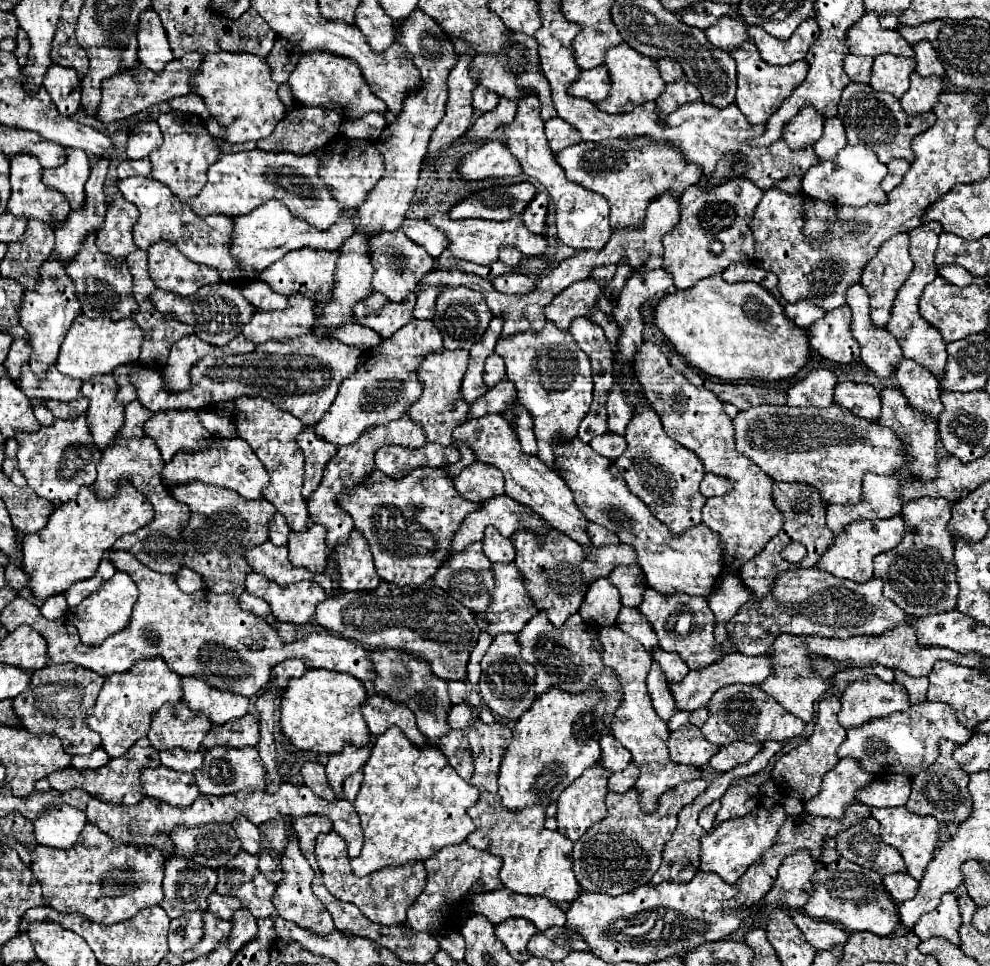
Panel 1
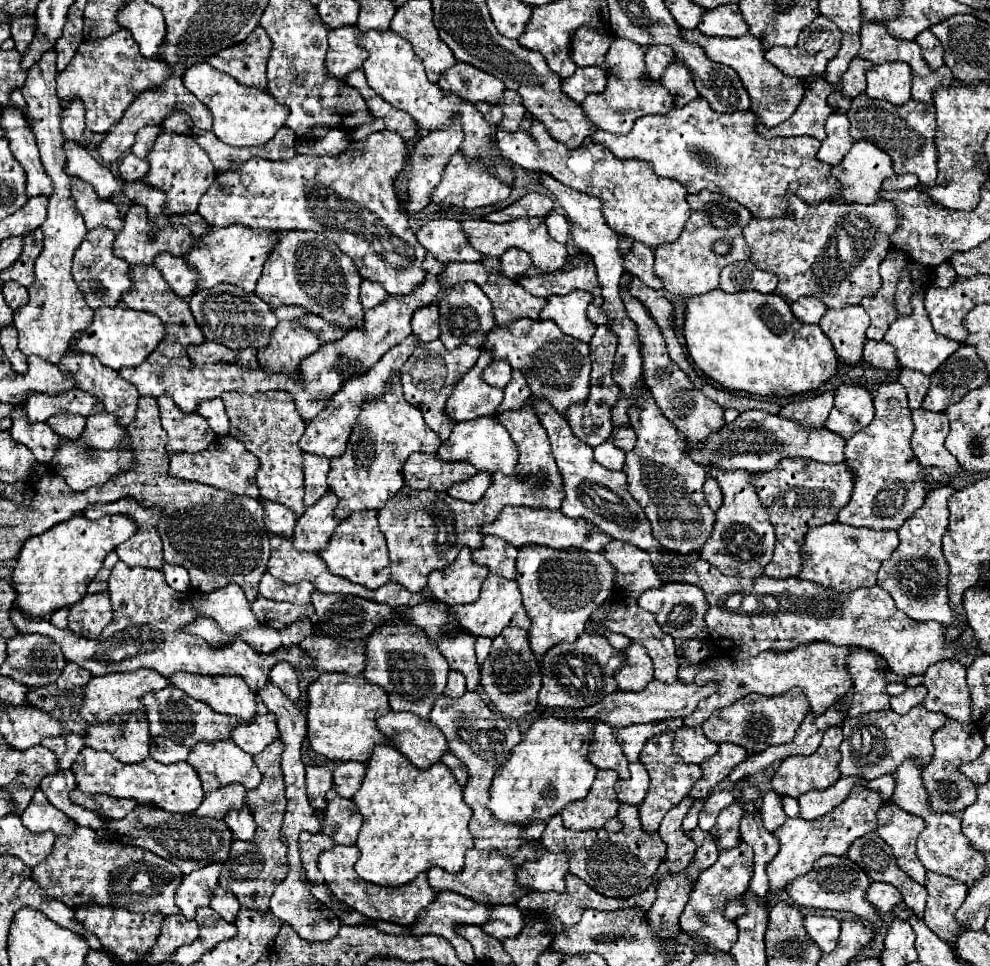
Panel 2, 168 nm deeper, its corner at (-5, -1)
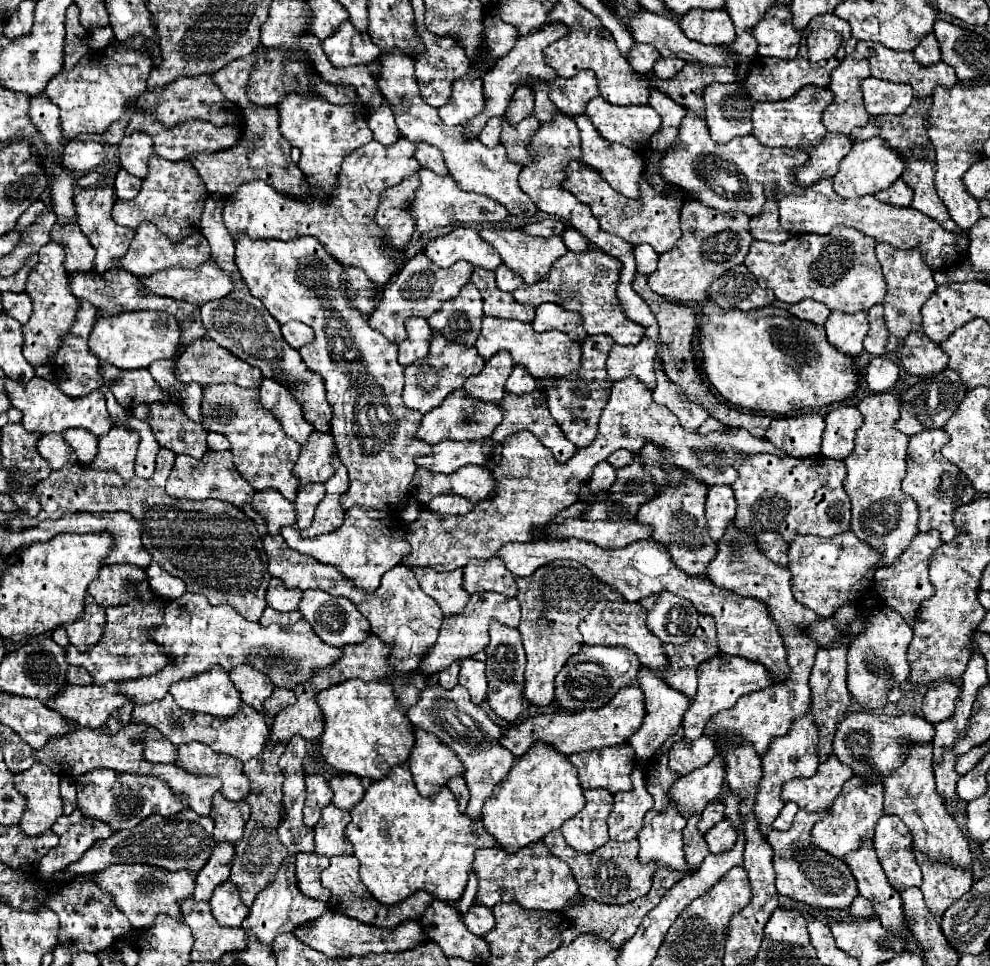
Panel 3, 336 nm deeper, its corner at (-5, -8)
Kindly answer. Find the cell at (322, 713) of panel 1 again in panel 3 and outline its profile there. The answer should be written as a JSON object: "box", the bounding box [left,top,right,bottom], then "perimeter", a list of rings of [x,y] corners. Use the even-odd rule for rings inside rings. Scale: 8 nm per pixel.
{"box":[317,679,415,779],"perimeter":[[[349,679],[337,683],[317,695],[317,703],[325,713],[325,731],[321,735],[321,753],[329,765],[337,771],[351,773],[357,777],[381,779],[393,767],[403,765],[409,759],[409,753],[415,743],[413,725],[407,719],[407,711],[399,711],[399,703],[395,703],[395,693],[391,691],[391,683],[387,681],[361,681]]]}

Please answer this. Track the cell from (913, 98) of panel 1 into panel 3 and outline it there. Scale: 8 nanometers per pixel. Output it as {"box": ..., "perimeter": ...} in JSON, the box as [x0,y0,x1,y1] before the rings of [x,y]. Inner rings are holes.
{"box":[857,41,957,99],"perimeter":[[[859,41],[857,43],[857,51],[869,61],[871,65],[871,75],[877,77],[877,79],[883,79],[883,81],[891,81],[891,83],[909,83],[913,87],[913,95],[917,99],[923,99],[923,97],[929,97],[933,95],[933,89],[937,85],[943,85],[943,87],[953,87],[957,83],[957,75],[953,71],[953,67],[945,65],[945,63],[933,63],[929,67],[923,67],[915,61],[913,53],[897,53],[897,51],[891,51],[887,47],[883,47],[881,43],[867,43],[867,41]]]}

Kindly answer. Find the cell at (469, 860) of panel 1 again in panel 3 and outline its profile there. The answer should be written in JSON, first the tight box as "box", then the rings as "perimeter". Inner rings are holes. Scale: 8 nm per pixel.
{"box":[473,841,581,911],"perimeter":[[[543,841],[531,843],[513,855],[507,855],[503,849],[479,849],[475,851],[473,869],[479,875],[479,891],[477,901],[493,907],[501,901],[515,901],[525,909],[539,909],[539,911],[563,911],[581,903],[579,887],[571,875],[571,869],[565,861],[551,855]]]}

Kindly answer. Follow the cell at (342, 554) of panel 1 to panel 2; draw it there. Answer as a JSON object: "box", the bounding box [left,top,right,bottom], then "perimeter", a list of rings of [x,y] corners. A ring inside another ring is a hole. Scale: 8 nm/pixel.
{"box":[319,510,389,590],"perimeter":[[[365,510],[365,512],[355,512],[347,520],[343,520],[333,536],[331,542],[325,550],[319,552],[319,556],[325,560],[329,572],[335,572],[337,576],[343,576],[355,584],[361,584],[369,590],[375,590],[389,580],[389,554],[387,546],[383,540],[383,534],[377,524],[377,512]]]}

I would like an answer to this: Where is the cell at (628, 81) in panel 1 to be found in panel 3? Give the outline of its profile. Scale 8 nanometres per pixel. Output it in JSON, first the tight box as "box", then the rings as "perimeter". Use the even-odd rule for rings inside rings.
{"box":[585,97,661,151],"perimeter":[[[601,97],[587,103],[585,115],[593,127],[611,143],[621,143],[633,151],[643,151],[649,137],[661,127],[661,117],[649,105],[615,107]]]}

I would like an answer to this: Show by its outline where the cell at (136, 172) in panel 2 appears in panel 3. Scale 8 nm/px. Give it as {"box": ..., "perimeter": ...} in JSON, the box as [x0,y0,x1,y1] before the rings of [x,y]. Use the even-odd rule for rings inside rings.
{"box":[115,169,141,201],"perimeter":[[[121,169],[117,173],[117,177],[115,177],[115,193],[117,193],[119,199],[129,201],[139,193],[139,189],[141,189],[141,179],[139,177],[127,173],[125,169]]]}

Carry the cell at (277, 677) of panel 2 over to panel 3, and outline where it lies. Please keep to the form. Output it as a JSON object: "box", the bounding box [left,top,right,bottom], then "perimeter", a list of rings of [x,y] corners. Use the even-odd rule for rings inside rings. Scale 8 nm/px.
{"box":[263,689,295,717],"perimeter":[[[275,689],[271,693],[271,699],[267,699],[267,707],[263,707],[263,715],[273,717],[281,709],[285,709],[285,707],[289,707],[293,703],[295,703],[295,693],[291,689]]]}

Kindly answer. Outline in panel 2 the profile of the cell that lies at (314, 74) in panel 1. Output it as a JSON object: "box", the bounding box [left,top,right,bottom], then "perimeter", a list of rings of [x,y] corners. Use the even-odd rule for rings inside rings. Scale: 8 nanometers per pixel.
{"box":[325,26,367,80],"perimeter":[[[355,26],[335,28],[329,32],[329,50],[325,70],[337,80],[345,80],[353,70],[359,70],[367,60],[367,50],[357,46],[359,30]]]}

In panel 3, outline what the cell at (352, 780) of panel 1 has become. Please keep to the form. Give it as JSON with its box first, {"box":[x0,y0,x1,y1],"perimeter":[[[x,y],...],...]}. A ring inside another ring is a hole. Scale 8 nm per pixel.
{"box":[329,775,363,811],"perimeter":[[[337,775],[329,781],[329,785],[333,791],[333,805],[337,805],[339,809],[351,811],[355,803],[363,799],[361,779],[355,775]]]}

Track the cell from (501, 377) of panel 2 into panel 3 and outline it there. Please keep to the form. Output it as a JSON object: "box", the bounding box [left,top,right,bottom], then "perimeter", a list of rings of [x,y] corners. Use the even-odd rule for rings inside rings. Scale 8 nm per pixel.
{"box":[465,351,513,403],"perimeter":[[[507,351],[495,353],[491,359],[485,361],[485,367],[479,375],[473,375],[465,381],[467,395],[479,401],[499,403],[505,393],[505,381],[509,379],[513,369],[513,359]]]}

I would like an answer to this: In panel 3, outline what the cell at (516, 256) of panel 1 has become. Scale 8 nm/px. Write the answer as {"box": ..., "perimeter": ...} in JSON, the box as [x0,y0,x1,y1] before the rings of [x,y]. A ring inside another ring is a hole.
{"box":[495,265,523,291],"perimeter":[[[499,265],[495,275],[497,275],[497,287],[501,291],[515,291],[523,283],[523,279],[515,271],[511,271],[507,265]]]}

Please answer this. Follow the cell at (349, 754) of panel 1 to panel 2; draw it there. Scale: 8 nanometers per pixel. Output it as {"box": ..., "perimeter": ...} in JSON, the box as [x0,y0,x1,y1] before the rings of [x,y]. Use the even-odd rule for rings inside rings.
{"box":[323,790,363,844],"perimeter":[[[335,790],[327,792],[327,808],[323,810],[323,826],[325,834],[331,834],[335,844],[355,844],[363,818],[359,816],[359,808],[353,800],[339,796]]]}

